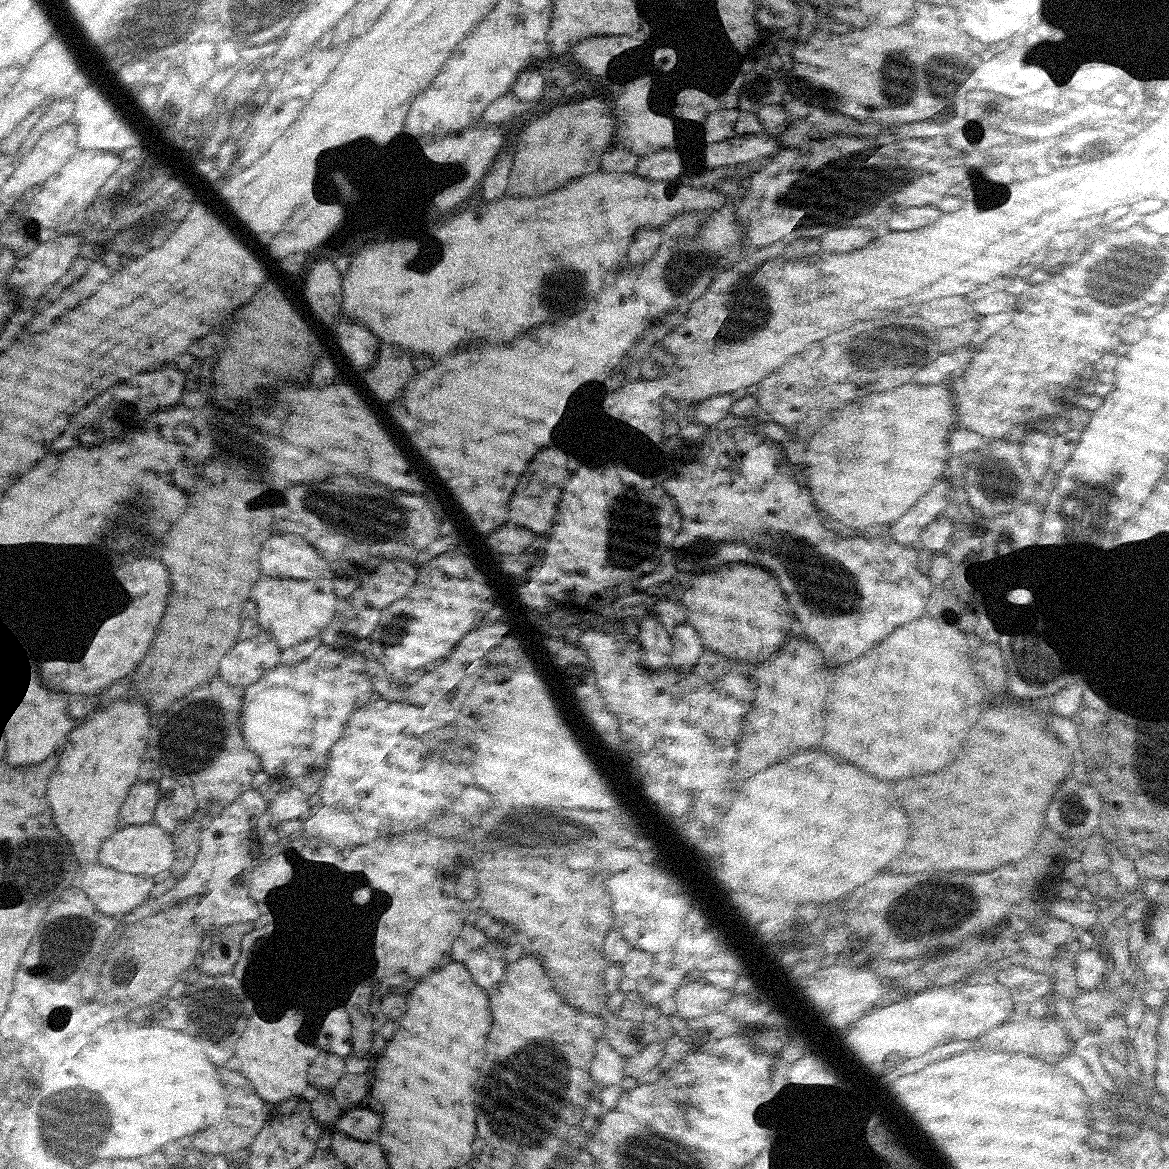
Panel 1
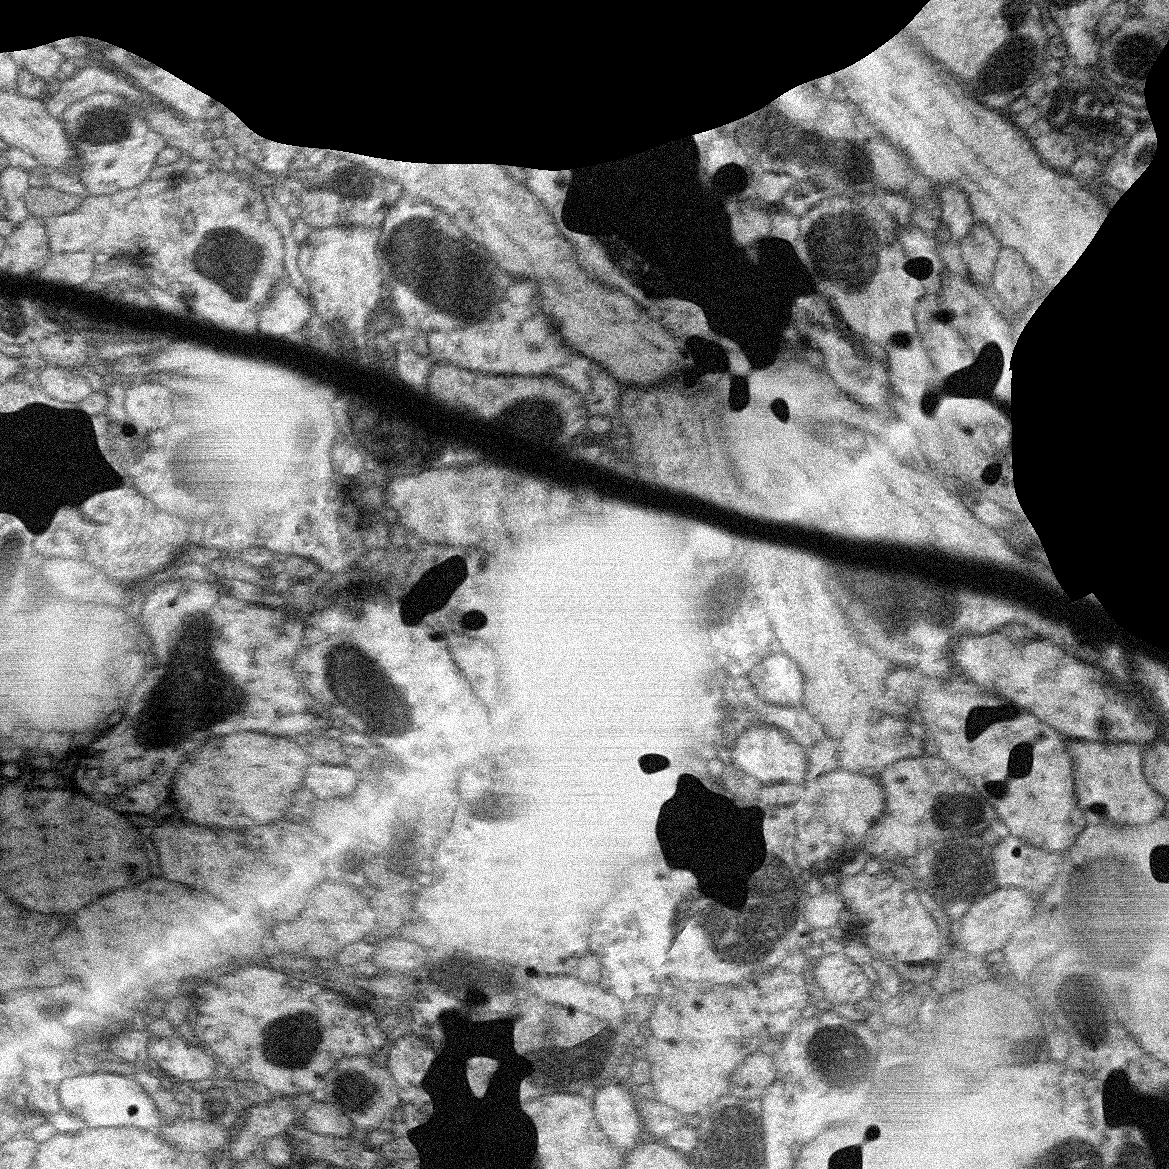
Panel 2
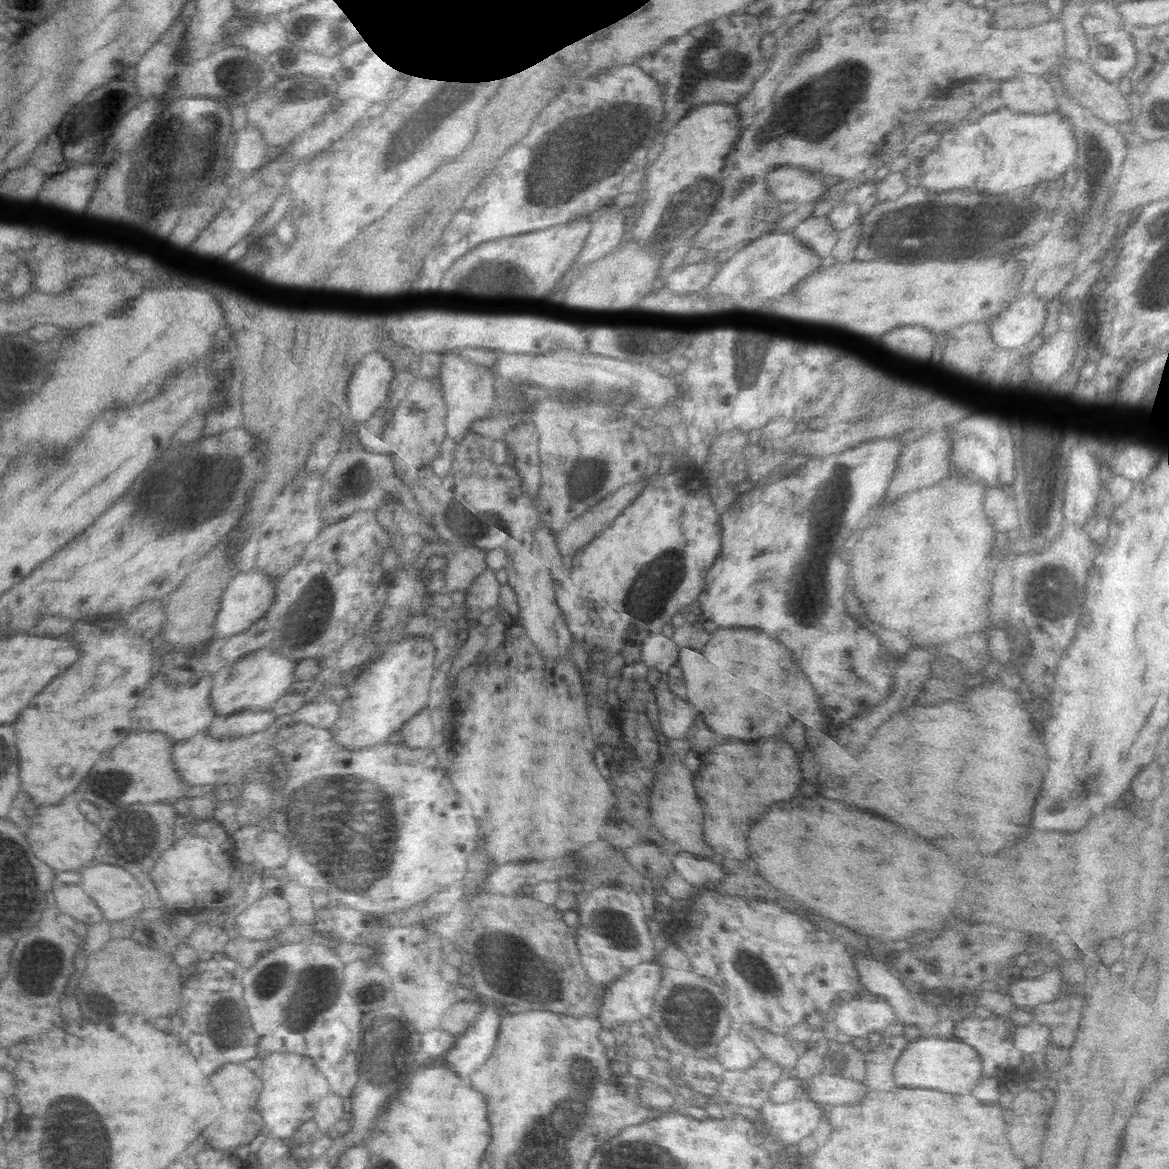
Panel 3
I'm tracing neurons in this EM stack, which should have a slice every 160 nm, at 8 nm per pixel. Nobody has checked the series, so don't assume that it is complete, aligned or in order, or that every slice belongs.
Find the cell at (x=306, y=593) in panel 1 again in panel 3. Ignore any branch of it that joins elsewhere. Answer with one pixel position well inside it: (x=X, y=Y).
(x=253, y=683)

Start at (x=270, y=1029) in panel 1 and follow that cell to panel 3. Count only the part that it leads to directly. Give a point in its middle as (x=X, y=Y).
(x=291, y=1086)

